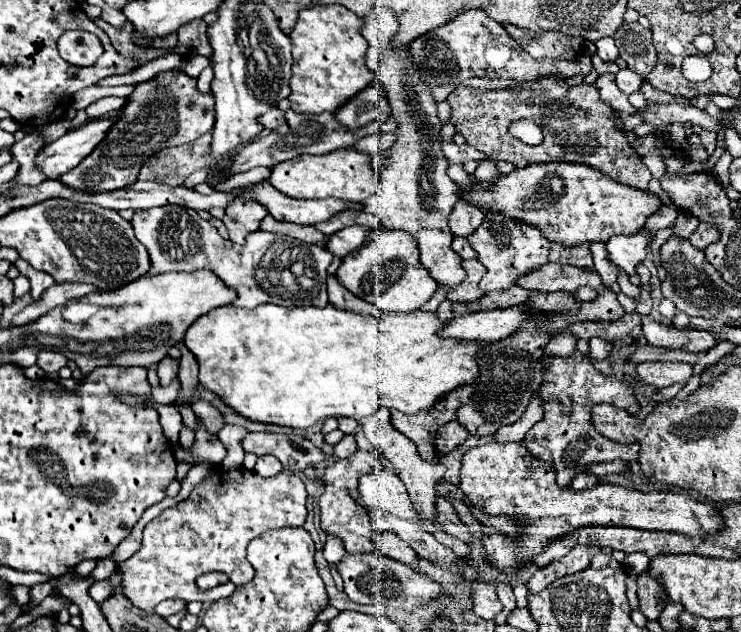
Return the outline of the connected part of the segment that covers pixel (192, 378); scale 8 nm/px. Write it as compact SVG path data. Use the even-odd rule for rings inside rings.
M181 343L181 361L179 361L179 381L181 381L181 385L183 385L183 391L181 391L181 395L179 395L179 399L175 401L177 405L179 403L189 403L189 397L191 397L191 391L195 389L195 385L199 383L199 379L197 379L197 361L195 361L195 357L191 355L191 351L187 349L187 345L183 345Z

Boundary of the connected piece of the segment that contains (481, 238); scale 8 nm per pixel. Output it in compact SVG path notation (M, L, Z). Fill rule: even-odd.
M485 213L483 225L467 237L471 247L477 251L477 259L487 267L485 277L481 279L481 289L485 293L491 291L507 291L515 285L515 277L523 277L523 273L531 273L531 269L537 269L539 265L545 265L549 261L553 263L567 263L581 269L593 269L593 255L589 245L559 245L553 241L547 241L539 229L533 225L519 225L519 221L507 221L507 217L499 217L499 213Z

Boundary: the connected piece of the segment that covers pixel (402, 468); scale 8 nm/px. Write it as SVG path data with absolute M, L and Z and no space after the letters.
M377 409L371 417L365 417L365 419L359 419L359 423L363 425L363 431L367 435L367 439L385 455L385 459L395 467L399 479L405 483L407 491L409 491L409 499L411 503L415 505L415 509L429 521L435 519L435 509L433 509L433 503L435 503L435 483L439 483L445 475L445 465L431 465L427 461L423 461L415 449L415 445L403 437L393 425L391 425L391 419L389 419L389 411L387 409Z

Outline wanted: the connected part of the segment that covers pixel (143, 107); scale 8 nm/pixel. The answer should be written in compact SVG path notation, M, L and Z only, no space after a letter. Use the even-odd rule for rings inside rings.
M161 71L153 79L133 87L107 137L75 169L59 177L59 181L89 193L123 189L137 181L141 165L159 149L191 143L213 129L215 97L211 97L211 91L199 93L195 77L179 71Z

